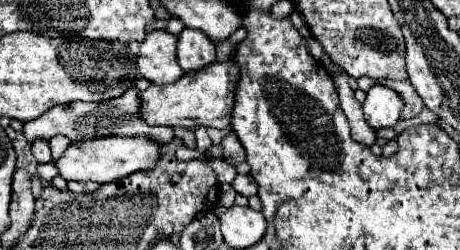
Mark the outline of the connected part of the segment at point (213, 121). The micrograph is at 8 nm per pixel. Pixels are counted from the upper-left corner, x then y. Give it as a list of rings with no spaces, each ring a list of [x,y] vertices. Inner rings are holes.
[[[233,59],[225,63],[213,63],[201,71],[185,73],[179,81],[171,85],[149,85],[145,91],[139,91],[141,99],[141,119],[147,125],[163,125],[163,127],[213,127],[227,129],[231,123],[235,85],[239,79],[239,69]]]

